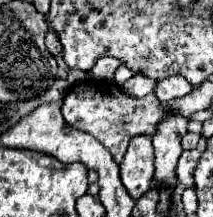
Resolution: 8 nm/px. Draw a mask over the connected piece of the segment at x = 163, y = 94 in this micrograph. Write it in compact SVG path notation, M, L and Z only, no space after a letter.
M170 76L170 78L164 78L158 82L154 94L158 100L162 102L170 102L174 98L180 98L180 96L186 96L188 92L192 92L192 84L188 84L188 80L184 80L182 76Z

